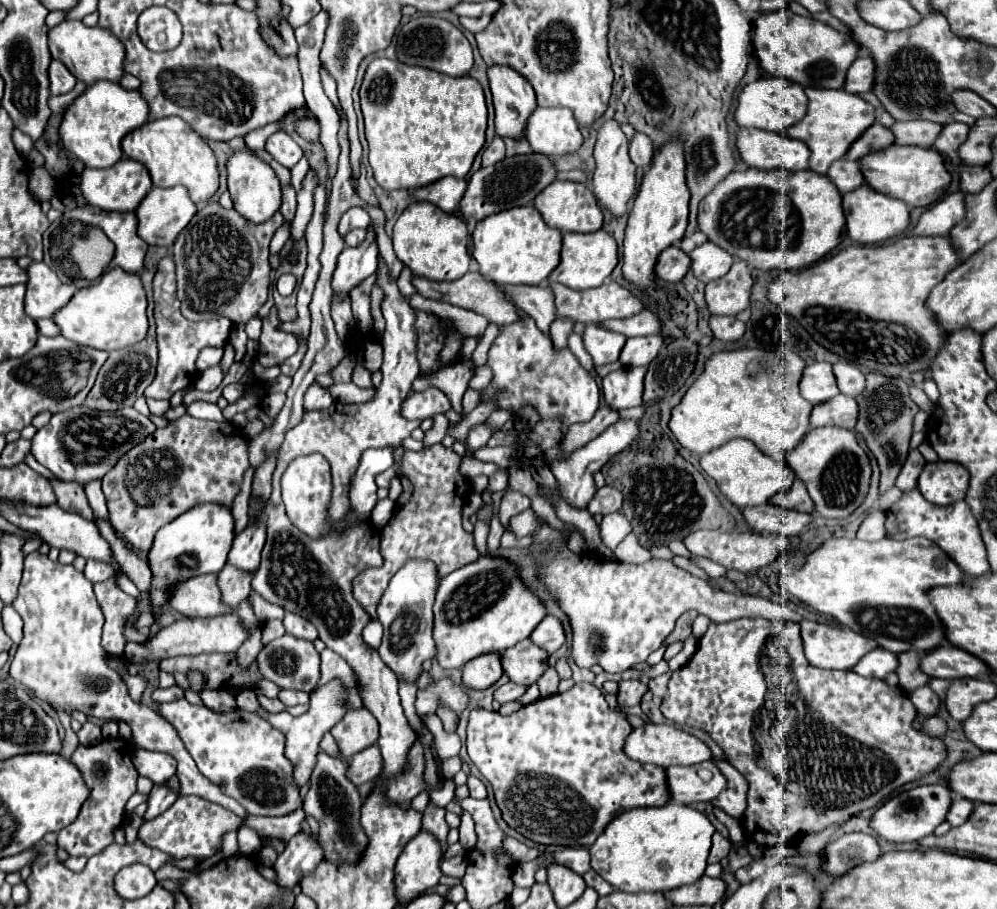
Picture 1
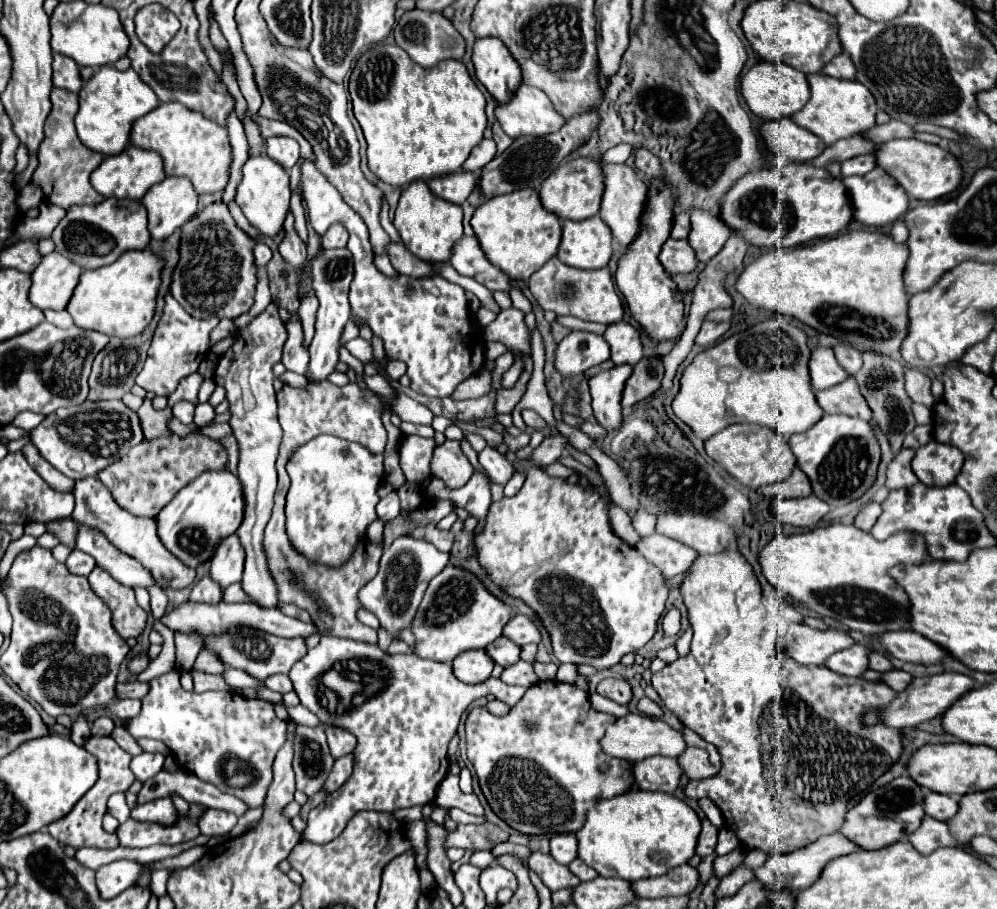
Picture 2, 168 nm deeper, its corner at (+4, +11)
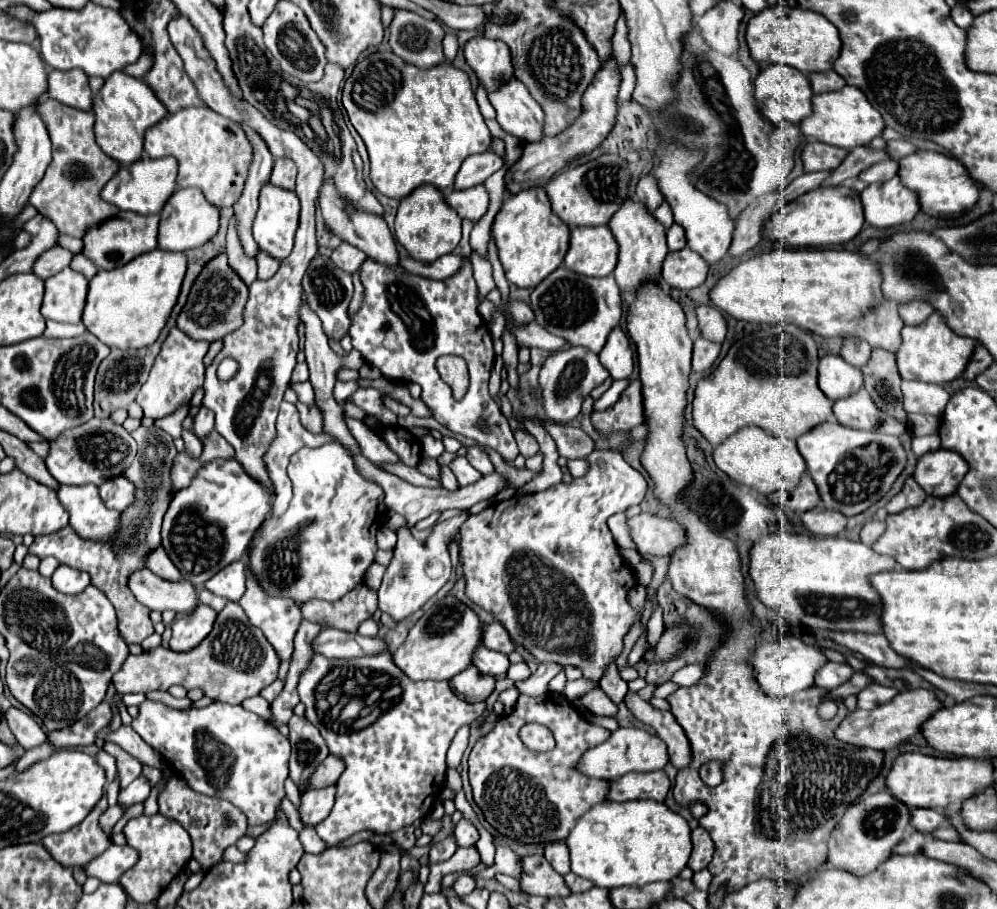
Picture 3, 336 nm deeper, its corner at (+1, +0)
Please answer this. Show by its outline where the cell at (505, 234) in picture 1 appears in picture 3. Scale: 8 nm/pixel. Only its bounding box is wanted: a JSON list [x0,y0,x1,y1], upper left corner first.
[492,187,568,287]

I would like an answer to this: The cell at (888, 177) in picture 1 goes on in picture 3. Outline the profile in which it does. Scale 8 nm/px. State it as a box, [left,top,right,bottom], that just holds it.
[898,151,980,217]

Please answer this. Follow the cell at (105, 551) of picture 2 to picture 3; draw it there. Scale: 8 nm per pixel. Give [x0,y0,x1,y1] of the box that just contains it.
[130,569,200,615]

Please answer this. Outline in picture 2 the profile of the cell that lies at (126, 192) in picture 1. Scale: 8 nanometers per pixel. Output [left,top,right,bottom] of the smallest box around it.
[91,146,165,198]

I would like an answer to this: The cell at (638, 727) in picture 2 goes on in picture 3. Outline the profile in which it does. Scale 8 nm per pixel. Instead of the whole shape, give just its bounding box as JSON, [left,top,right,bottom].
[576,727,668,781]

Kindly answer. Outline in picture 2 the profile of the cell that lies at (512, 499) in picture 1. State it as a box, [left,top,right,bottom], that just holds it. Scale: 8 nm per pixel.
[479,448,515,486]

